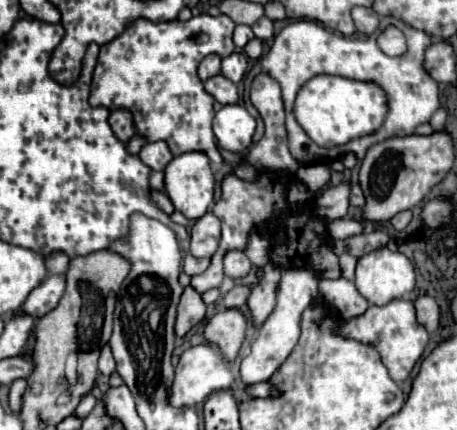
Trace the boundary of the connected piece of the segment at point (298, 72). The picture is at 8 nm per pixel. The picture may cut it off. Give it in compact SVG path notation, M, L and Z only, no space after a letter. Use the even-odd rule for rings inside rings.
M382 18L380 28L373 34L366 36L364 34L355 33L350 36L338 34L338 32L328 32L320 22L312 20L298 20L290 22L288 26L284 26L280 30L280 34L274 38L270 50L256 62L256 66L246 74L246 82L244 82L245 90L243 100L246 102L246 108L249 113L256 119L257 127L253 135L253 143L257 143L264 135L264 122L258 111L249 99L250 85L252 78L260 72L266 72L268 76L272 76L280 86L282 86L282 98L284 98L284 110L286 110L286 130L288 130L288 146L290 146L290 154L294 160L298 160L302 166L310 166L310 164L328 164L332 160L336 160L336 156L340 154L356 154L356 160L360 162L368 150L368 146L376 144L376 142L384 142L384 138L398 138L398 136L408 136L414 134L416 128L420 124L426 124L430 120L430 116L438 110L440 106L440 98L436 96L436 82L428 76L428 72L422 68L422 56L426 46L430 46L430 36L426 36L424 32L410 28L408 24L396 20L396 18ZM394 24L396 28L400 28L406 36L408 42L408 52L404 56L398 58L390 58L386 56L378 44L376 38L378 34L386 28ZM318 74L330 74L330 76L342 76L342 78L352 78L358 82L376 82L386 94L388 94L388 114L384 118L384 124L380 126L380 130L376 130L376 134L370 136L360 136L354 138L352 142L346 142L344 146L334 146L334 148L322 148L318 144L314 144L308 134L302 130L302 126L296 122L294 118L294 100L296 94L300 92L300 88L314 76Z

